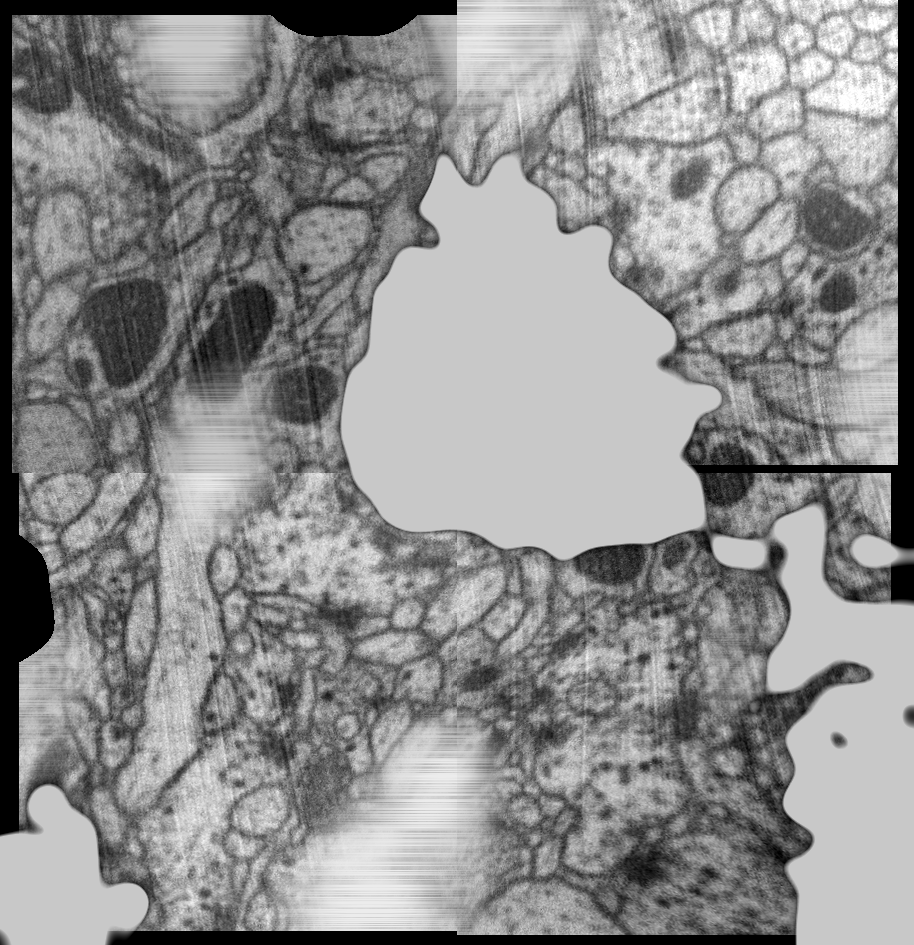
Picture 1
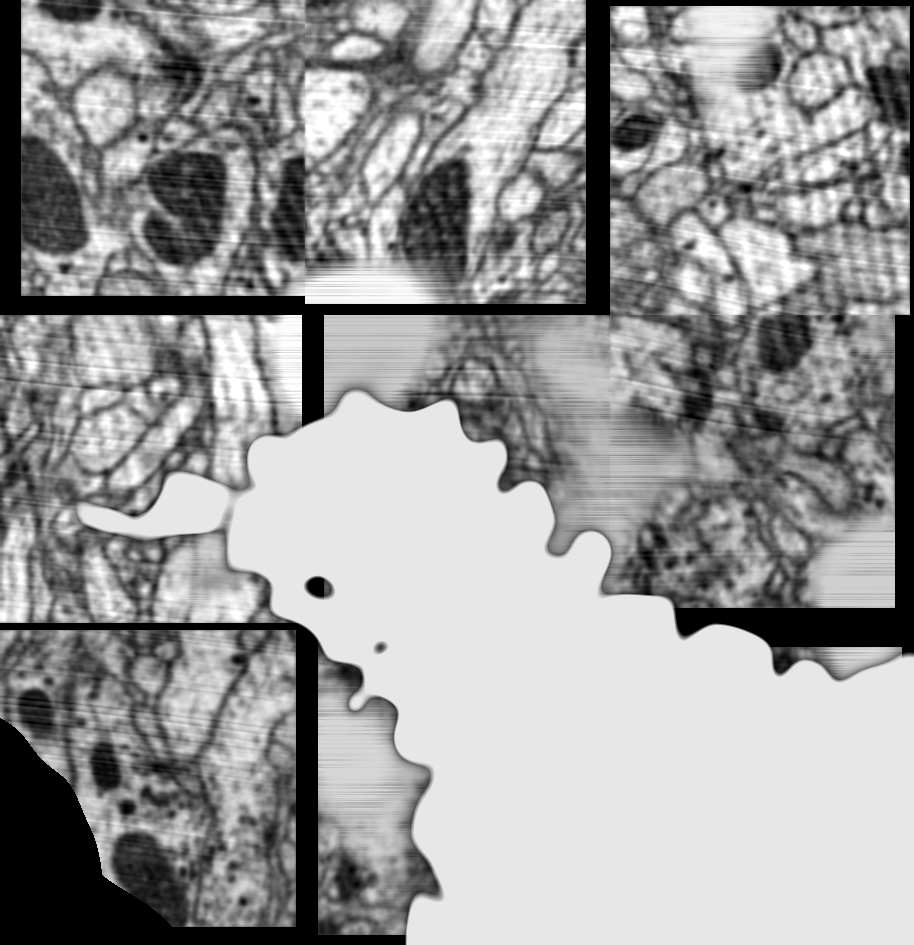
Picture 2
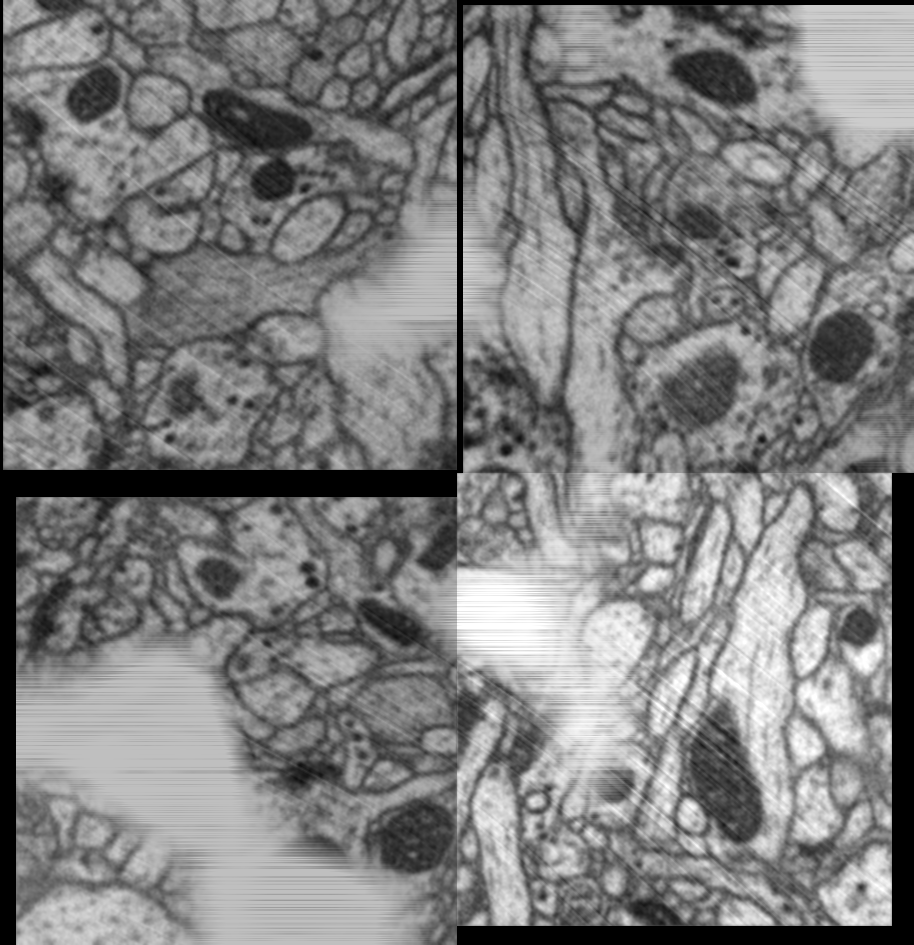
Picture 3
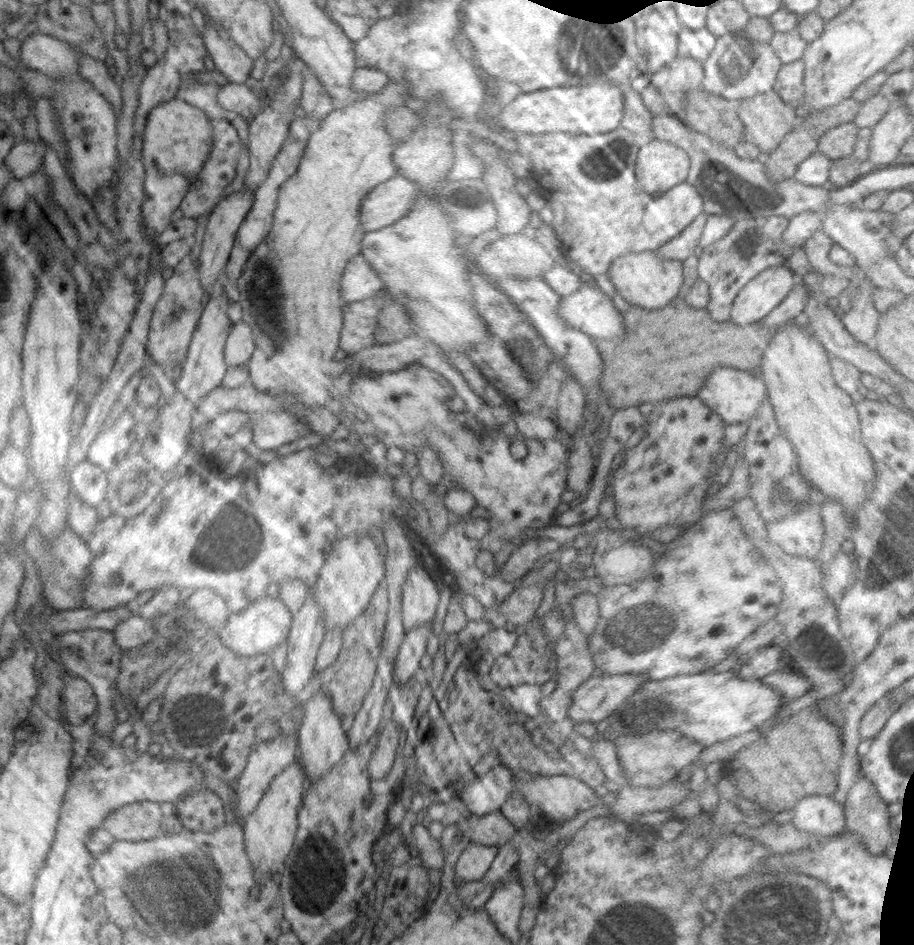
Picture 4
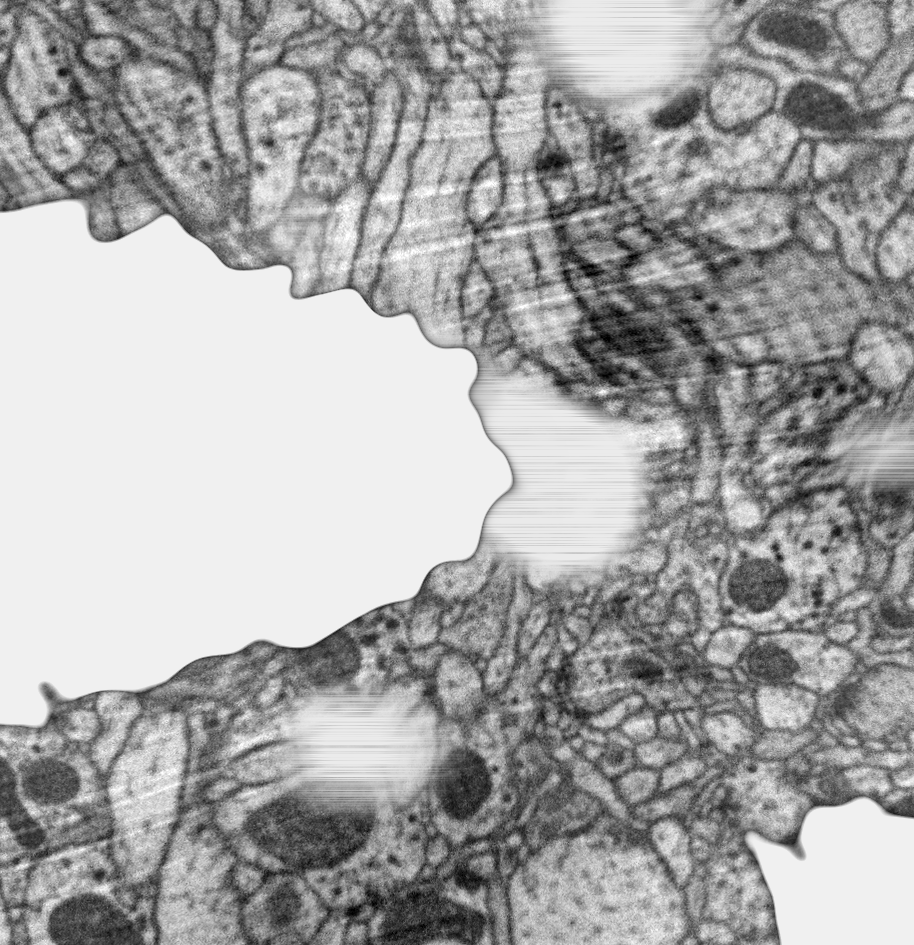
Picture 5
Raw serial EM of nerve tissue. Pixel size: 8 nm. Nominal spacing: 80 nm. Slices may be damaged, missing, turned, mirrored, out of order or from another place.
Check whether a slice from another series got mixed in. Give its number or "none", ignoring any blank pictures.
none

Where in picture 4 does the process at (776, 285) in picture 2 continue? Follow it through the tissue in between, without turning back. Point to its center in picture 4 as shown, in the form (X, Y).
(588, 310)

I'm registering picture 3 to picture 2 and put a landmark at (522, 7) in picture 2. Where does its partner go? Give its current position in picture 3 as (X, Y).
(769, 523)

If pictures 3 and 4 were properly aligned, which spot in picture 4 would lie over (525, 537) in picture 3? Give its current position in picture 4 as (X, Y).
(104, 15)

